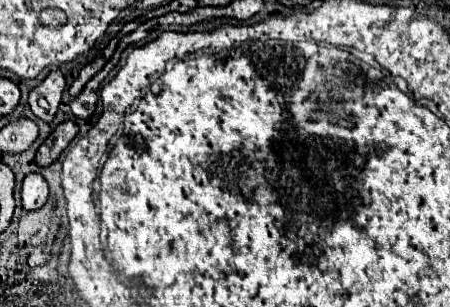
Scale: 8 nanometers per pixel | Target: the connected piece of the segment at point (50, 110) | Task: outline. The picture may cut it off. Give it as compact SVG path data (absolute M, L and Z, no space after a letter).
M59 69L51 71L49 77L29 93L29 107L33 115L45 123L51 123L59 109L63 89L65 89L63 73Z

